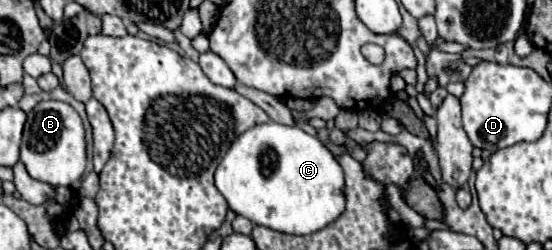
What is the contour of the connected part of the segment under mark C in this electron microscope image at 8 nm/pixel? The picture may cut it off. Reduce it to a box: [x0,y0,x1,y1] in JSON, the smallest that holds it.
[216,122,344,234]

